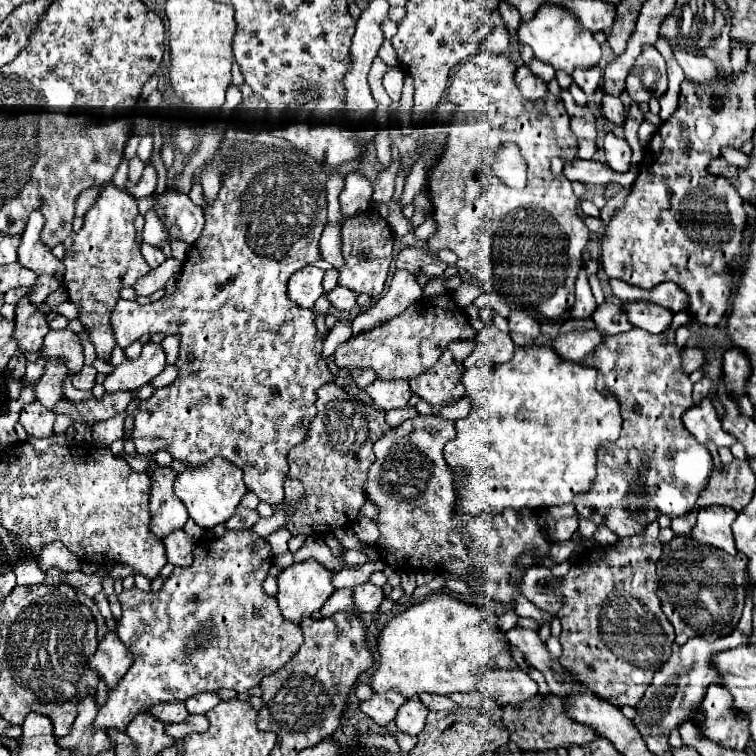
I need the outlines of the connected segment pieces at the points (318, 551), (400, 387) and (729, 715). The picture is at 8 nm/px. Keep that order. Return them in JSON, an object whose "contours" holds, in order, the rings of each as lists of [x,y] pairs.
{"contours":[[[[308,536],[306,544],[294,552],[294,560],[296,562],[302,562],[302,560],[308,560],[308,558],[316,558],[320,564],[324,564],[326,568],[330,568],[332,572],[340,572],[340,568],[346,566],[344,562],[344,552],[340,554],[334,554],[326,542],[322,538],[314,538],[314,536]]],[[[374,380],[366,388],[366,392],[374,400],[374,404],[386,412],[392,408],[404,408],[412,396],[408,380],[392,380],[392,382]]],[[[710,684],[702,706],[706,716],[706,720],[698,722],[702,734],[724,748],[744,750],[750,740],[748,720],[732,708],[732,694],[722,684]]]]}

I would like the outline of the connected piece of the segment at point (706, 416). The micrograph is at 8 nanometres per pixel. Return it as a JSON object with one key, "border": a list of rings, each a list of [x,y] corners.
{"border":[[[704,398],[698,406],[688,408],[688,412],[682,416],[682,422],[700,444],[714,442],[716,446],[732,446],[736,442],[736,438],[722,430],[720,418],[716,416],[716,408],[710,398]]]}

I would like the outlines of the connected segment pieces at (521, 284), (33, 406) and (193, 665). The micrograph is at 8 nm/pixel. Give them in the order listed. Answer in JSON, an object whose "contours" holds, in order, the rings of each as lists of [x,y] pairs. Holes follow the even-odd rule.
{"contours":[[[[480,52],[470,56],[454,74],[448,88],[448,102],[458,106],[446,130],[442,132],[444,146],[456,144],[456,150],[442,150],[434,166],[428,170],[428,190],[436,220],[436,232],[428,240],[428,250],[438,254],[448,248],[458,256],[458,268],[470,274],[476,282],[490,286],[494,292],[520,310],[536,310],[546,318],[558,318],[574,304],[574,282],[582,266],[582,250],[590,238],[586,224],[576,214],[578,198],[566,176],[550,170],[552,156],[576,156],[576,136],[568,126],[568,114],[560,100],[526,100],[520,96],[514,82],[516,66],[504,54]],[[500,140],[514,140],[526,160],[528,184],[522,190],[506,186],[490,168],[490,156],[502,146]]],[[[38,400],[26,404],[20,412],[20,422],[24,430],[36,438],[46,438],[52,436],[52,424],[54,424],[56,414],[46,410]]],[[[228,530],[208,544],[198,544],[194,550],[194,564],[188,568],[174,568],[158,592],[142,592],[138,588],[122,590],[118,596],[122,604],[118,636],[134,654],[134,664],[124,674],[124,680],[110,692],[108,702],[94,720],[94,728],[126,730],[136,712],[148,710],[156,702],[186,700],[194,694],[218,692],[222,688],[248,692],[252,686],[258,686],[264,676],[282,668],[302,646],[302,630],[296,624],[288,624],[278,610],[276,598],[262,590],[272,560],[272,548],[264,538],[256,536],[252,530]]]]}

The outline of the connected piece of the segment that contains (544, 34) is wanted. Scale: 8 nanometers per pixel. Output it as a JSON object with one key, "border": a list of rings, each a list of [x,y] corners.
{"border":[[[554,4],[540,6],[530,22],[522,22],[518,28],[518,38],[520,44],[526,44],[534,50],[536,58],[552,64],[554,70],[564,70],[566,74],[572,74],[576,68],[594,68],[602,58],[600,44],[592,38],[592,32],[580,26],[566,8]]]}

